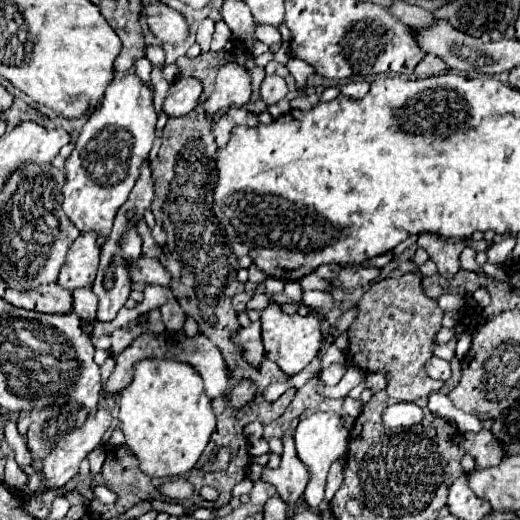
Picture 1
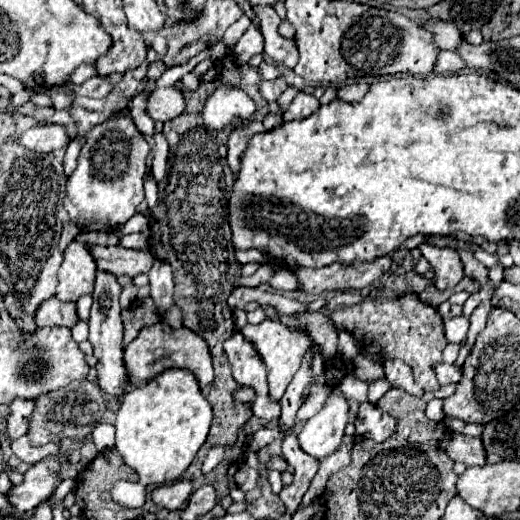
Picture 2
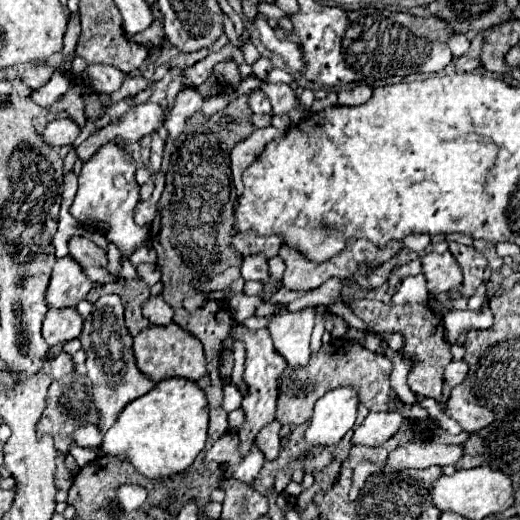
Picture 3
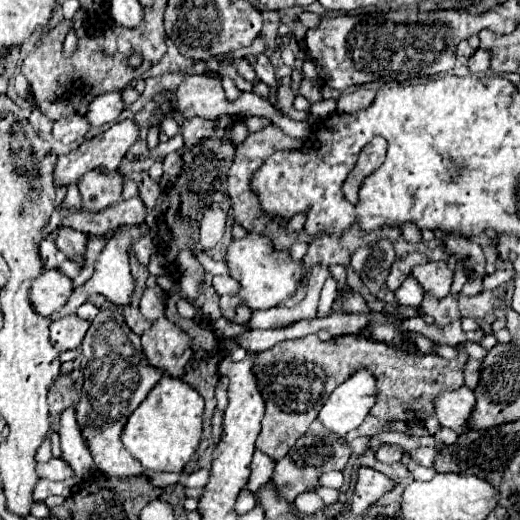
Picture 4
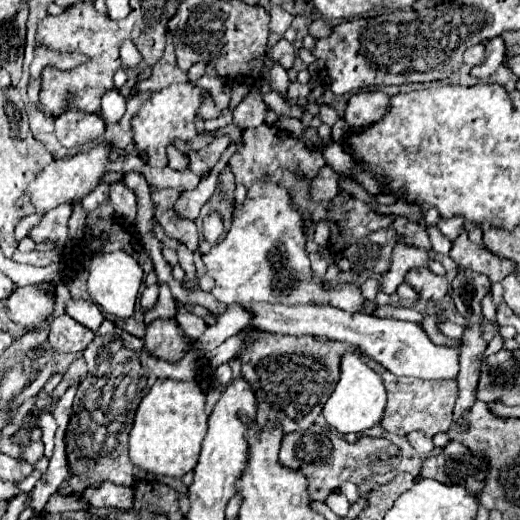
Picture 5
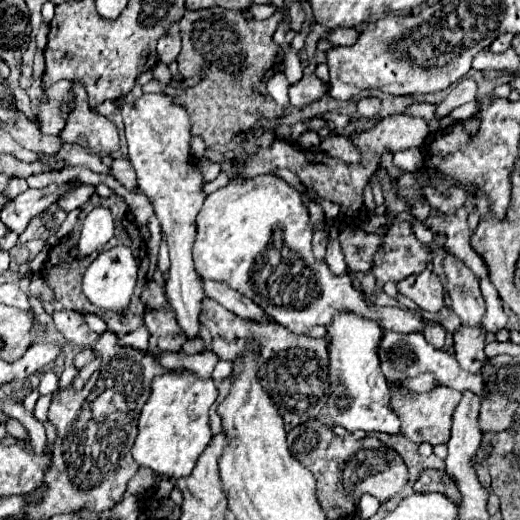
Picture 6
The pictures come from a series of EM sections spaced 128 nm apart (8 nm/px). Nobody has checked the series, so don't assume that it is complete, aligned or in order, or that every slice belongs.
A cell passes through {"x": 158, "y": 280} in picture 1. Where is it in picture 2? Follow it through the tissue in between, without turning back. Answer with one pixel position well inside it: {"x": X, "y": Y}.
{"x": 120, "y": 261}

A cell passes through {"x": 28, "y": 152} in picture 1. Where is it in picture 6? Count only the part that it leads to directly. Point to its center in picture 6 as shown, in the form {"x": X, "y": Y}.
{"x": 101, "y": 132}

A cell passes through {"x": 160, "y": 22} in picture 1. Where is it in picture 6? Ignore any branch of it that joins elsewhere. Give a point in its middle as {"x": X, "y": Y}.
{"x": 112, "y": 0}

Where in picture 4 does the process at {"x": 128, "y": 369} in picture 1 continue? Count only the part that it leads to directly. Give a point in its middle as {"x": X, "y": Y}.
{"x": 167, "y": 347}

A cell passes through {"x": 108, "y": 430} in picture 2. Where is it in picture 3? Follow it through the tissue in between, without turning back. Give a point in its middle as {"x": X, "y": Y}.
{"x": 90, "y": 437}

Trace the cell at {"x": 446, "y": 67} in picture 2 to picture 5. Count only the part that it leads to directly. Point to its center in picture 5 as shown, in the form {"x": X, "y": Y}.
{"x": 496, "y": 49}

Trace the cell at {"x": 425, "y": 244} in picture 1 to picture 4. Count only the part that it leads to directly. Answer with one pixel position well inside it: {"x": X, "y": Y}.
{"x": 436, "y": 278}

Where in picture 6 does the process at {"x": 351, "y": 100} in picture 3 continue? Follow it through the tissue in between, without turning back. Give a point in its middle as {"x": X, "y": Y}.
{"x": 368, "y": 108}

